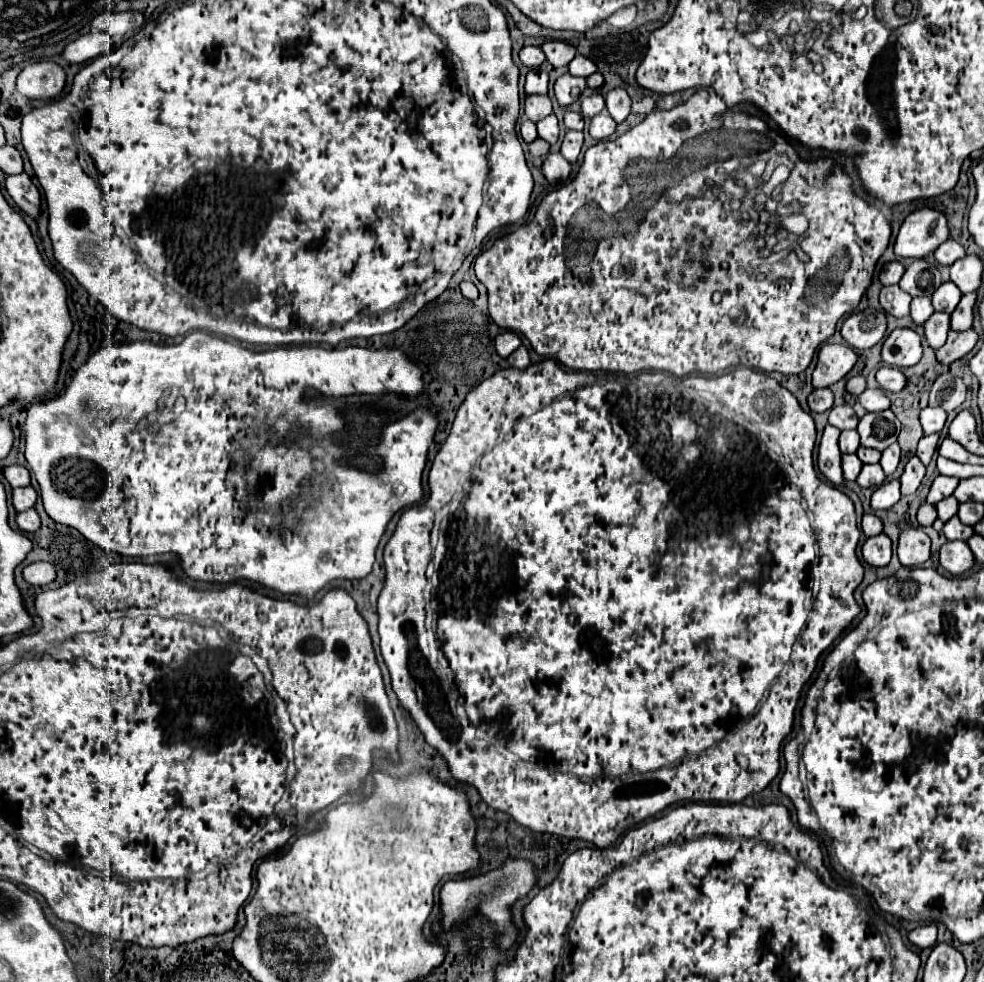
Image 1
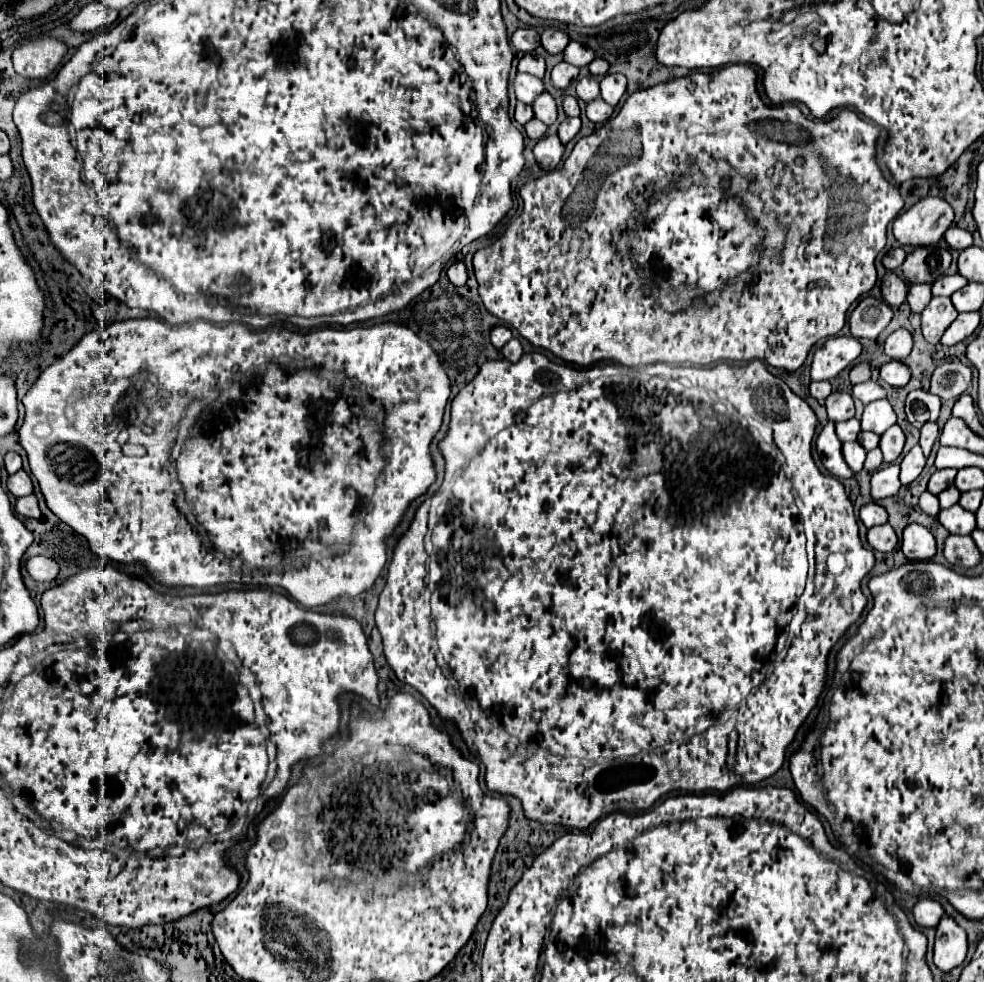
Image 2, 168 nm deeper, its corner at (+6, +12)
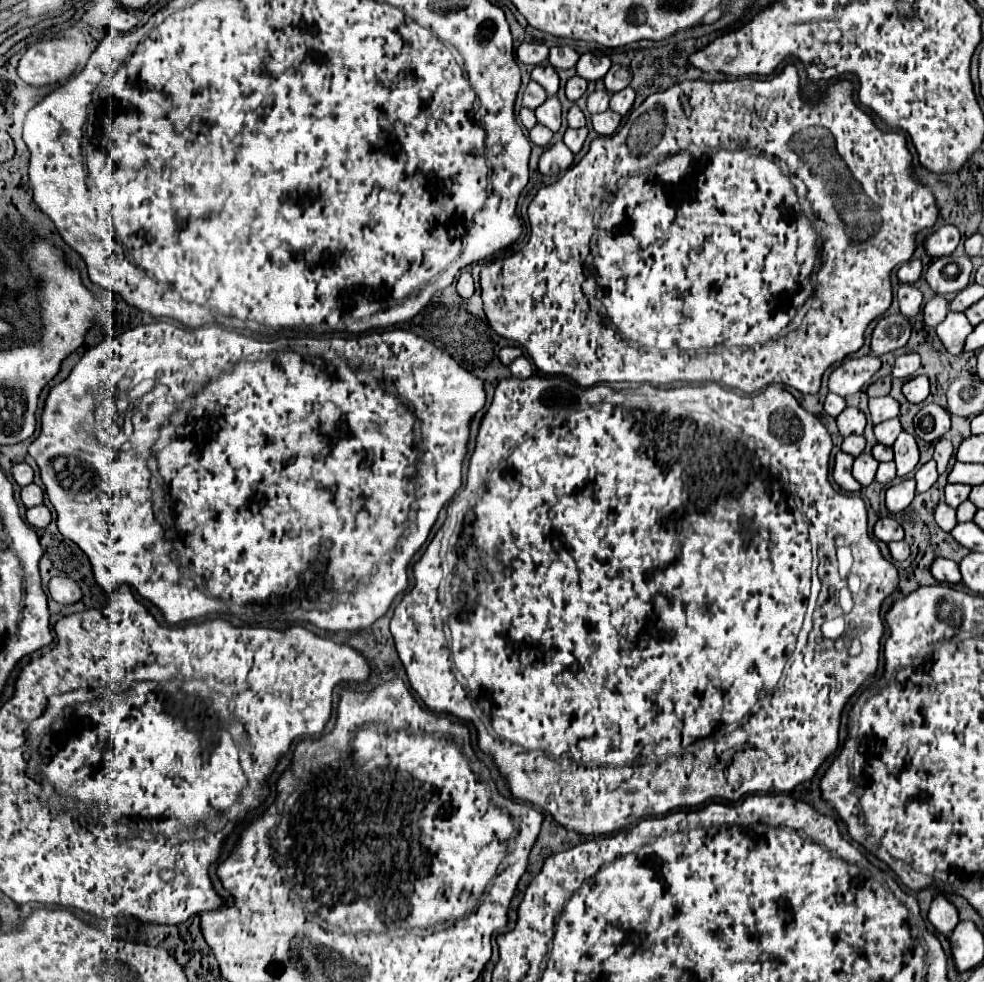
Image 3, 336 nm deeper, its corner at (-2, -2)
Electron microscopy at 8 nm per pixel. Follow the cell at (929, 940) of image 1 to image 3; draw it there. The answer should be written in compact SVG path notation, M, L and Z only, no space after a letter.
M937 895L929 909L929 923L937 929L937 933L949 935L955 929L955 925L959 923L957 909L945 897Z

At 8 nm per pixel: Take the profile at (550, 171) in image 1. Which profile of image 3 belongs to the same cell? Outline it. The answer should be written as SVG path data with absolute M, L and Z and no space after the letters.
M555 143L539 159L539 171L543 175L561 175L573 163L573 153L567 149L565 143Z

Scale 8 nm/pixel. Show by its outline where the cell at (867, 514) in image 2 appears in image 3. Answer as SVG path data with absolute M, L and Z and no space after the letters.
M881 517L881 519L875 523L875 527L873 527L873 535L875 535L879 541L885 541L885 543L889 543L889 541L899 541L899 539L903 539L903 529L901 529L901 525L899 525L895 519L891 519L891 517Z

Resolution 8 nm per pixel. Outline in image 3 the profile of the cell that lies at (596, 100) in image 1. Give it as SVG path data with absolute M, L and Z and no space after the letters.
M593 91L587 97L587 109L589 109L589 113L607 111L609 109L609 99L611 99L611 95L607 91Z

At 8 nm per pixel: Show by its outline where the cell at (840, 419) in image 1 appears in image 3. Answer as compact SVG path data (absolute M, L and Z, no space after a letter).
M845 407L837 417L837 427L843 437L853 435L853 433L861 435L865 429L865 415L855 407Z

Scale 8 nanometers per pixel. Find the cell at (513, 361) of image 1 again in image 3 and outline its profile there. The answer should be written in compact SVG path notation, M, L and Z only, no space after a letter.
M517 357L517 359L509 365L509 369L511 369L511 373L513 373L515 377L519 377L519 379L527 379L527 377L533 373L533 367L531 367L531 363L529 363L527 357Z

